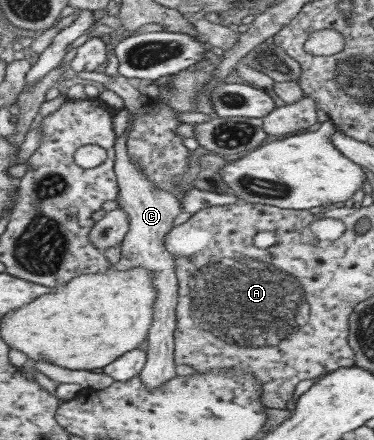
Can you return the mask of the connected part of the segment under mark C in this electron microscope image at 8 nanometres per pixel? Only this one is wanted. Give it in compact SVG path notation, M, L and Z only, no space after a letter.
M128 113L129 124L125 131L115 137L114 170L119 189L117 204L125 212L129 220L129 229L121 242L121 258L113 265L116 270L130 270L134 267L148 269L153 274L153 283L157 290L157 297L153 306L153 323L148 333L146 346L146 362L139 374L144 387L156 389L176 376L174 362L176 315L175 308L179 302L181 291L175 272L175 262L171 252L165 247L164 241L167 232L172 228L172 222L182 212L181 204L174 194L166 190L158 190L154 181L150 180L141 169L140 163L135 163L128 154L127 140L131 132L131 124L135 115Z

